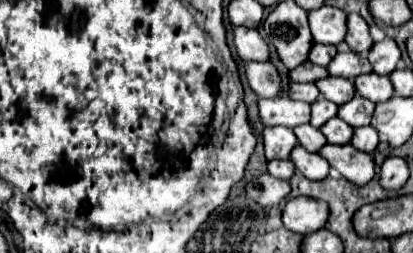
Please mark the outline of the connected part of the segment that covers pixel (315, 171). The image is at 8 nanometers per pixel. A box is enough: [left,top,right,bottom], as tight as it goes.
[290,146,328,180]

